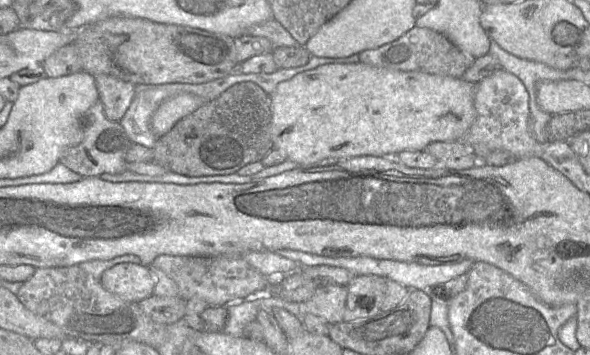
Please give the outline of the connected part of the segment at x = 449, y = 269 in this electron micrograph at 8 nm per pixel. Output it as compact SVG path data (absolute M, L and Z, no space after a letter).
M281 249L276 251L278 255L294 260L298 263L298 268L306 268L313 266L329 266L344 268L351 272L354 276L373 275L391 279L408 290L436 290L437 287L445 285L451 280L466 274L475 264L472 260L463 260L452 265L420 265L410 262L402 262L388 259L376 259L368 256L358 256L351 258L332 258L312 253L307 253L292 249Z

